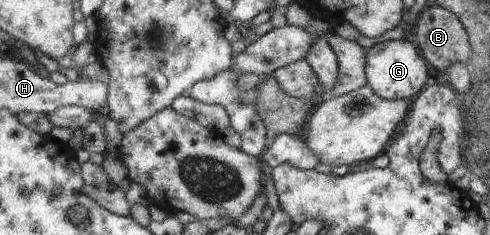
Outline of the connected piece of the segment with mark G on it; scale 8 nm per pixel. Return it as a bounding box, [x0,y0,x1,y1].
[365,37,427,100]

